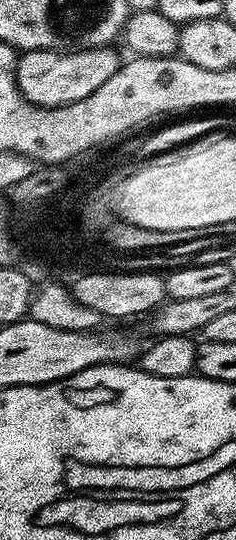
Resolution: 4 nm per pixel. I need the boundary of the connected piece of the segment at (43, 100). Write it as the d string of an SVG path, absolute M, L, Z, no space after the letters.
M112 46L93 50L57 48L54 50L26 50L16 60L16 83L27 102L36 106L65 106L98 92L122 64Z

